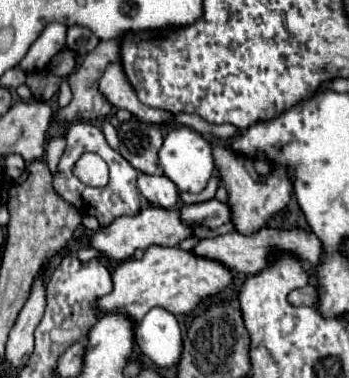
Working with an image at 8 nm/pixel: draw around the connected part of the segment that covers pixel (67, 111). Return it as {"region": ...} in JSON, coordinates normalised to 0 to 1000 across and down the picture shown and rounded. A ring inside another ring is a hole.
{"region":[[[324,103],[324,108],[289,108],[244,156],[238,167],[192,204],[198,225],[203,225],[203,241],[209,241],[209,262],[192,283],[169,288],[158,315],[163,325],[209,325],[209,320],[272,320],[272,315],[289,315],[289,310],[307,310],[324,288],[324,278],[295,257],[295,246],[284,241],[284,204],[295,198],[307,167],[318,161],[341,161],[341,108]]]}

